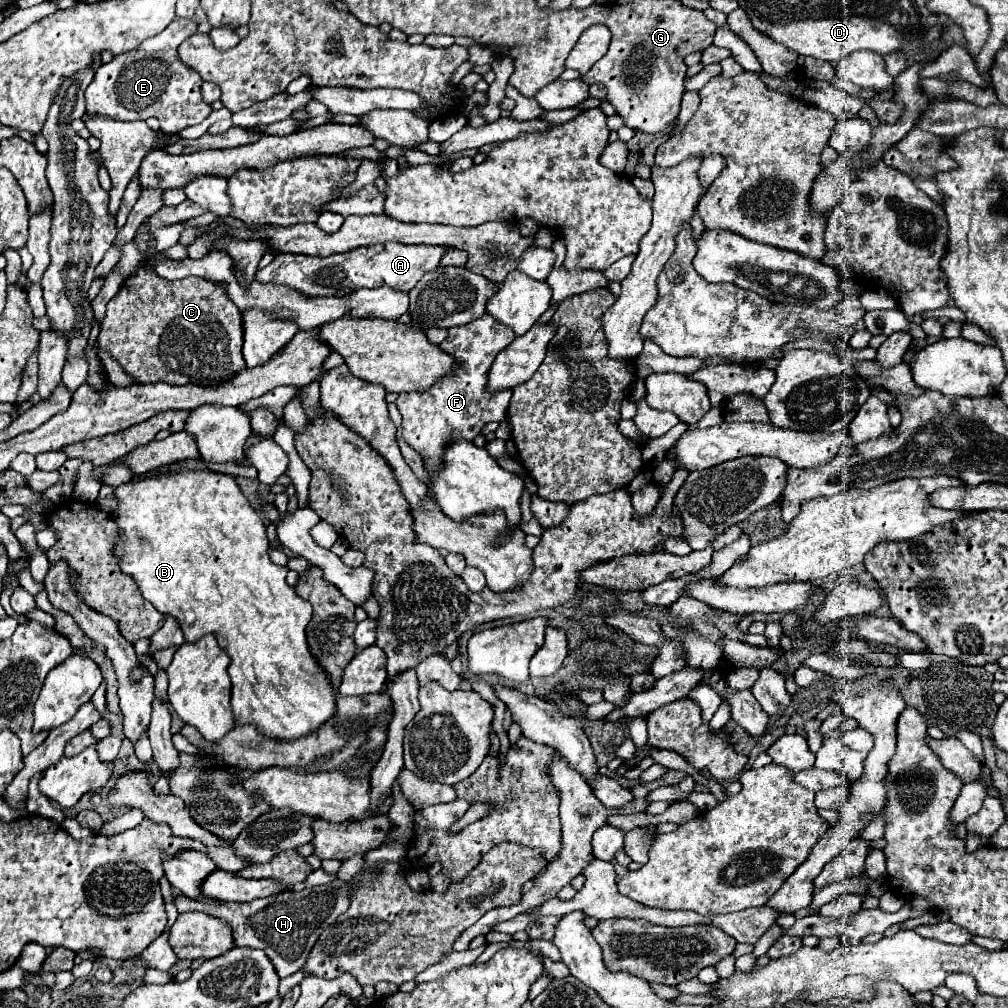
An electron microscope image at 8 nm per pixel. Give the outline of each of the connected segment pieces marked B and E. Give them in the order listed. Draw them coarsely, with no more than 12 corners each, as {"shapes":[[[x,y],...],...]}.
{"shapes":[[[236,479],[114,489],[120,569],[232,657],[238,725],[336,711],[312,605]],[[176,17],[114,55],[86,89],[86,113],[160,119],[164,133],[212,113],[178,57],[196,21]]]}

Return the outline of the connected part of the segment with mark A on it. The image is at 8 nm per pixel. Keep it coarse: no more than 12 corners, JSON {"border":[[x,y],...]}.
{"border":[[398,241],[348,253],[280,253],[256,281],[308,297],[342,287],[410,291],[446,247]]}

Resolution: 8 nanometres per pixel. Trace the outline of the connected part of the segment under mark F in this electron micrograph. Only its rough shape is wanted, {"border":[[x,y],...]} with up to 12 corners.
{"border":[[492,315],[448,329],[458,363],[426,391],[400,393],[404,439],[426,469],[444,445],[502,421],[510,389],[488,371],[516,335]]}

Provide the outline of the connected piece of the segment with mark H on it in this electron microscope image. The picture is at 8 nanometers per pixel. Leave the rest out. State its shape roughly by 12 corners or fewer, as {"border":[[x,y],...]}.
{"border":[[350,887],[284,891],[250,903],[176,897],[232,925],[280,979],[300,971],[320,933],[350,905]]}

